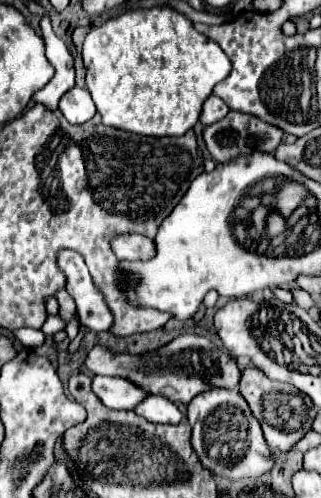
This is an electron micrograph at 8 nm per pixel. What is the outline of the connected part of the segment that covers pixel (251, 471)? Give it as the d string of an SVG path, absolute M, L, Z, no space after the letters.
M210 389L208 393L198 393L198 397L190 401L186 417L192 427L192 447L202 465L214 475L240 479L258 477L272 469L274 457L262 437L260 423L252 415L238 389Z

